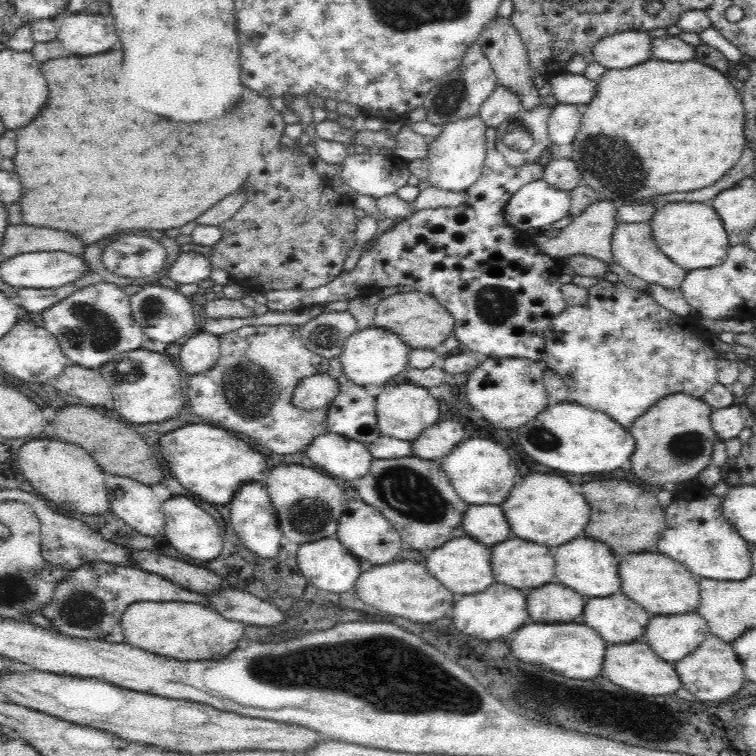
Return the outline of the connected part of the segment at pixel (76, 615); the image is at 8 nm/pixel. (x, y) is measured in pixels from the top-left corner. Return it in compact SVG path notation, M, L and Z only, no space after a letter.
M94 561L84 563L68 571L56 588L52 600L40 608L39 613L50 621L52 630L72 638L101 640L110 644L127 643L121 627L124 611L137 602L196 602L208 606L208 599L188 589L132 566L118 566L110 562Z

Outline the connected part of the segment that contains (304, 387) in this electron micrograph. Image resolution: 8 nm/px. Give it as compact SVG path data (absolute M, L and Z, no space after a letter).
M328 373L306 377L295 387L292 405L305 411L318 411L326 408L337 396L337 380Z

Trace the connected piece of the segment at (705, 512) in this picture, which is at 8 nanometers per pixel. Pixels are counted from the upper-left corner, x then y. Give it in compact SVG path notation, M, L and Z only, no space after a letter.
M701 484L698 488L694 486L693 489L687 488L677 493L673 503L666 508L666 520L668 524L658 539L658 550L684 564L692 574L710 580L732 581L744 580L752 574L748 542L724 517L721 497L711 493L709 487Z

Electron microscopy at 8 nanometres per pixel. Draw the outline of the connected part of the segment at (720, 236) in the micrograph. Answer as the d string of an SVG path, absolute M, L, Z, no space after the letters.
M674 202L658 207L648 225L656 247L686 271L709 269L720 266L726 258L728 239L722 221L710 203Z

